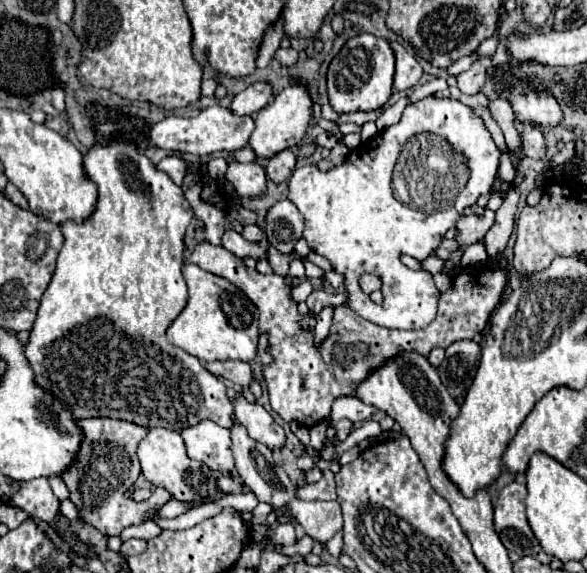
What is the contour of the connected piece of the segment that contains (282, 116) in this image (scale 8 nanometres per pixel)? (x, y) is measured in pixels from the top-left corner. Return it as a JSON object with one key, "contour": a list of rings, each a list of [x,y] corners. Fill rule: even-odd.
{"contour":[[[293,82],[283,92],[279,92],[271,104],[267,104],[263,110],[257,112],[257,118],[255,118],[255,130],[249,138],[249,144],[255,150],[257,158],[259,160],[271,158],[273,154],[277,154],[285,148],[297,146],[309,128],[311,116],[313,116],[313,100],[311,100],[305,84]]]}

